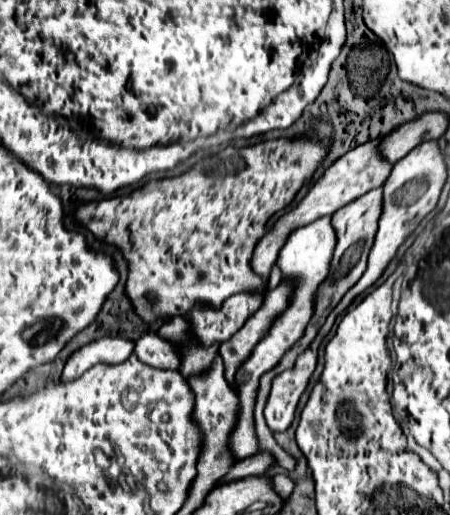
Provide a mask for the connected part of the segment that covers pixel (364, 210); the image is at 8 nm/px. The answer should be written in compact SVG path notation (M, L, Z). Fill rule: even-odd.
M371 189L369 193L347 203L345 207L341 207L337 213L331 215L331 225L337 235L337 245L335 245L333 259L331 259L331 273L339 273L339 287L351 287L361 277L361 273L367 265L367 249L371 247L371 241L373 241L375 229L377 229L377 219L379 219L379 201L381 201L381 189ZM357 243L359 243L359 261L355 261L355 263L349 261L347 269L341 271L341 263L339 263L341 255L345 255Z

